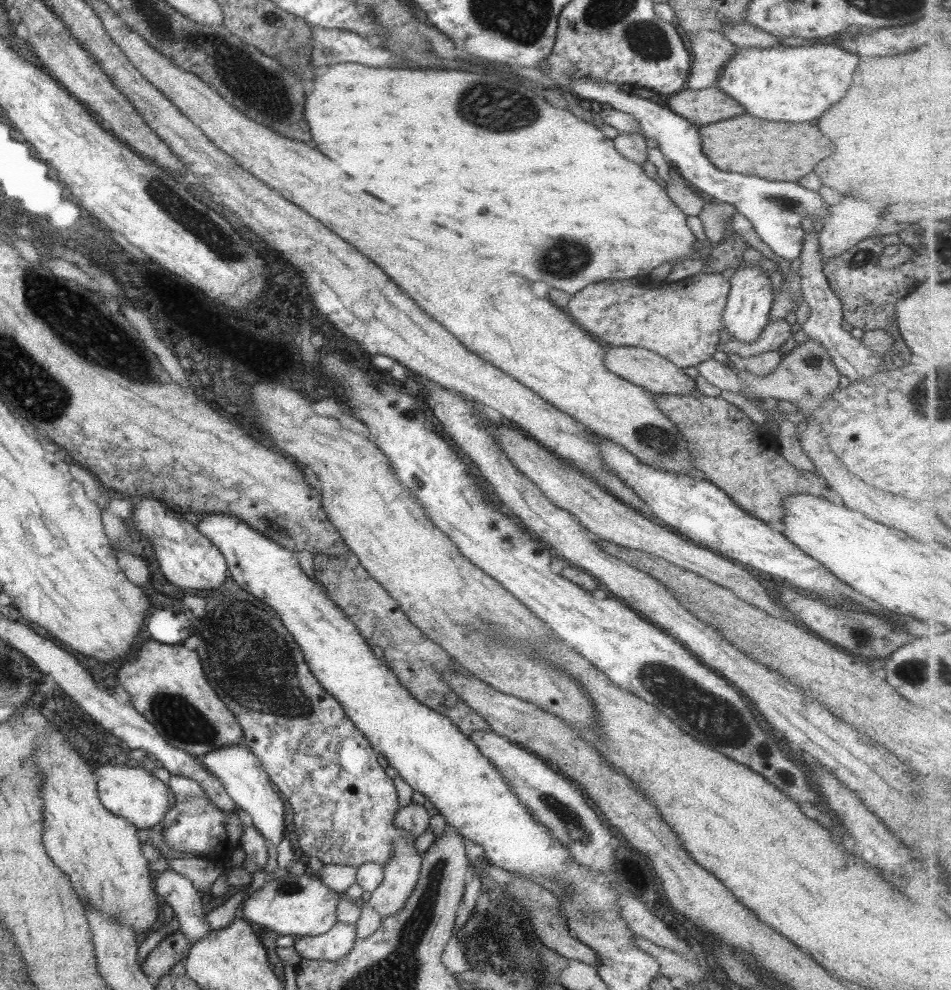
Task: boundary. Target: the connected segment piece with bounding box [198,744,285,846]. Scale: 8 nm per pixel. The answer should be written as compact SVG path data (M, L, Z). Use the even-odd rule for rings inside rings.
M233 744L225 748L217 748L213 752L198 758L199 762L223 785L225 793L232 800L234 807L243 812L251 825L264 839L275 846L283 838L284 808L283 800L279 797L277 789L270 783L263 771L259 760L246 748L245 745Z

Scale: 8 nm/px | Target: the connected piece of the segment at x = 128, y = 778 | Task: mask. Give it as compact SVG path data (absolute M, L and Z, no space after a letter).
M105 763L94 770L95 785L99 802L107 812L115 817L127 820L138 829L151 828L159 825L163 815L169 809L169 793L163 782L153 777L144 768L132 768L124 765Z

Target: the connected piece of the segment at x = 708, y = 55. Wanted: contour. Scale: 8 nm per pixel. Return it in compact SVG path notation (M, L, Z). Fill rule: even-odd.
M711 30L691 34L690 46L694 59L690 68L690 76L687 78L689 90L715 87L726 61L738 49L723 35Z

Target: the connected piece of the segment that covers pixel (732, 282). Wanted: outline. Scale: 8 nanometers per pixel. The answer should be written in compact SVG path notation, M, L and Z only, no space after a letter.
M751 264L738 267L728 279L729 292L725 309L722 312L722 327L729 340L737 340L737 342L753 342L761 330L765 328L767 315L774 295L771 291L771 284L766 273L759 266Z

